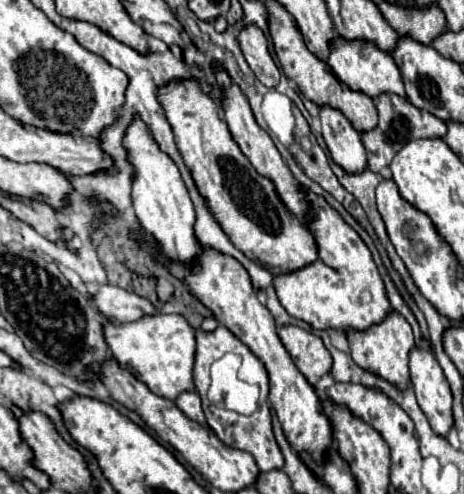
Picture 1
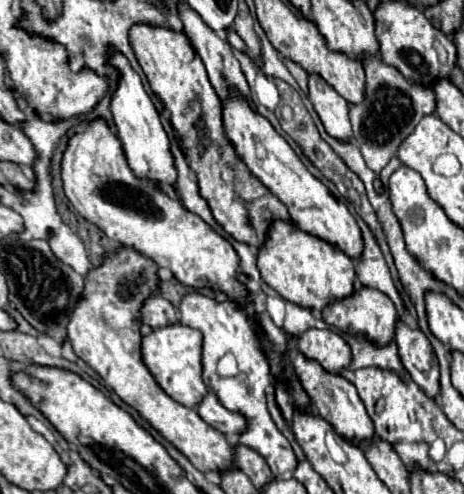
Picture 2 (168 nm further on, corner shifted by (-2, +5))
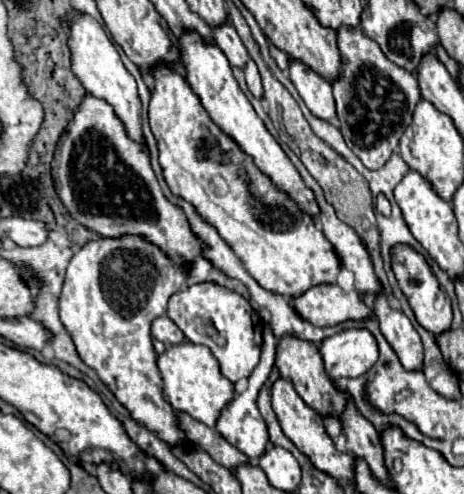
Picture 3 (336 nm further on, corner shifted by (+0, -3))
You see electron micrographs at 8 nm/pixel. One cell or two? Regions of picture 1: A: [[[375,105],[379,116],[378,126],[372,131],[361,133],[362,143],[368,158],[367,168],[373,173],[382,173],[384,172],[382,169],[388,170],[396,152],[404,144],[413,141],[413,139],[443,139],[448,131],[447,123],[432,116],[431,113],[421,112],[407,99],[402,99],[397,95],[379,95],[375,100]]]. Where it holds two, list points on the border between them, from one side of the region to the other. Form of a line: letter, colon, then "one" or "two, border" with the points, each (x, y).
A: one

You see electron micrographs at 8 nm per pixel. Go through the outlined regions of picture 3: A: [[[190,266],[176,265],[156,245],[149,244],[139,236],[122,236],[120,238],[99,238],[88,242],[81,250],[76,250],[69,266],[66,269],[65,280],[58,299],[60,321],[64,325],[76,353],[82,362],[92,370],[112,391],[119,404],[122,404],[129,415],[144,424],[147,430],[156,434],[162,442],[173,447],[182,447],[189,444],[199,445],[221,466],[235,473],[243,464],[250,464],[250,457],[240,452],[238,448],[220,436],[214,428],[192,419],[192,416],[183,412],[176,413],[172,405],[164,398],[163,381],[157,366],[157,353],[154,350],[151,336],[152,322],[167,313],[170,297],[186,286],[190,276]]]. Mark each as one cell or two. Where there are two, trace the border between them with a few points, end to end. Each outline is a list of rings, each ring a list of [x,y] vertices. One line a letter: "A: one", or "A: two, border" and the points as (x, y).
A: two, border (177, 413), (179, 426), (190, 443)

